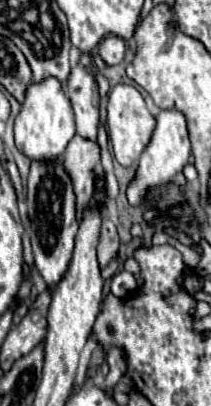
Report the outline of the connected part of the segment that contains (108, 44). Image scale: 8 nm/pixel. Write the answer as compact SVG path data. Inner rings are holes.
M108 36L98 44L98 54L108 66L116 66L124 60L124 40L118 36Z

